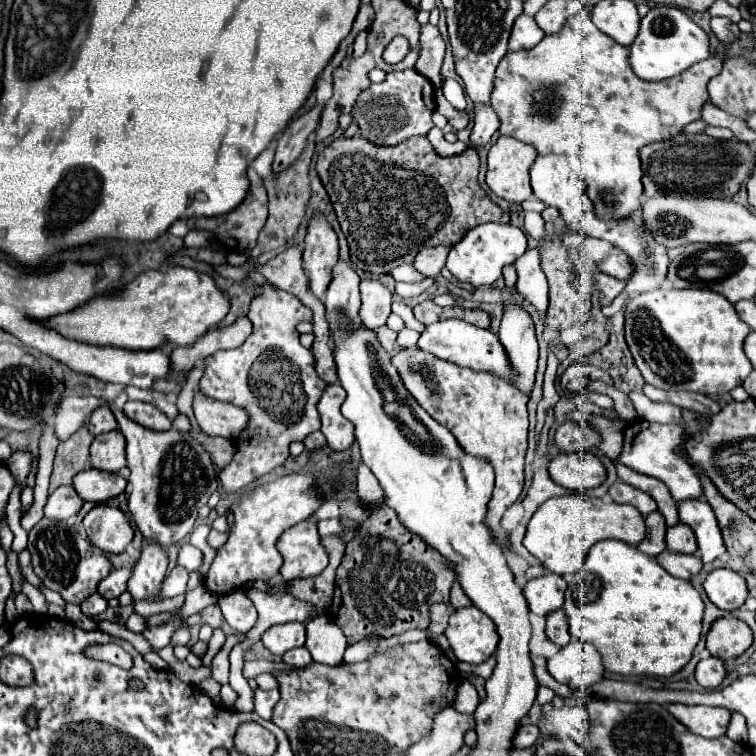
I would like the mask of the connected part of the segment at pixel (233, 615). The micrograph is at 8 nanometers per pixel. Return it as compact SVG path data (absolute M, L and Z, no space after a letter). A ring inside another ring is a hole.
M242 589L218 595L218 605L224 613L226 623L238 633L250 631L256 623L256 609Z

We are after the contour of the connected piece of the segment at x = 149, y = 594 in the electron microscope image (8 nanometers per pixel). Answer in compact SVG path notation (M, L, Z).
M146 543L142 549L142 557L132 569L132 579L128 581L128 591L132 593L134 601L142 599L156 599L160 595L162 581L166 577L168 557L162 547L156 543Z

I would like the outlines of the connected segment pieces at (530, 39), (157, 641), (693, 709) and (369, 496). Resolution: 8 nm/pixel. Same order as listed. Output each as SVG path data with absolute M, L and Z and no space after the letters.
M520 15L514 21L512 33L510 33L510 51L520 51L520 49L532 49L538 45L544 37L544 31L538 27L534 17Z
M176 619L172 623L164 623L160 627L150 627L142 635L148 639L148 643L152 645L152 649L160 649L160 647L170 645L172 643L172 635L176 633L176 629L180 629L184 625L186 625L184 619Z
M670 703L666 709L682 723L686 725L692 733L716 739L726 733L728 721L730 721L730 711L722 707L708 707L708 705L680 705L680 703Z
M358 463L358 497L360 497L360 503L368 505L368 507L376 507L384 501L384 491L382 487L378 485L378 479L374 477L374 473L370 471L370 467L366 467L364 463Z

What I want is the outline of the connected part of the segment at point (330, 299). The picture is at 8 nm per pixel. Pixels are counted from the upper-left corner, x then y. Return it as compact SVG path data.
M338 259L336 267L332 269L332 283L326 291L326 317L330 323L330 331L338 325L338 309L344 309L346 317L358 325L358 309L360 309L360 291L358 291L360 277L350 267L350 263Z

